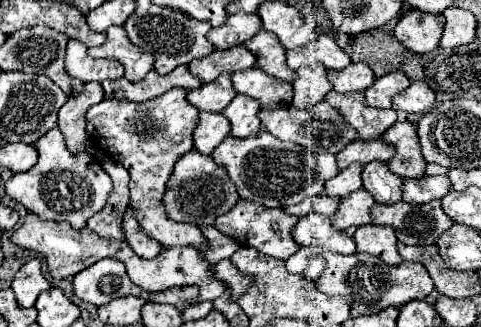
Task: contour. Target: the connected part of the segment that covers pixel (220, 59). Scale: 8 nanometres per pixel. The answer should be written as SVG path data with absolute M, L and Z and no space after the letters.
M245 46L227 50L215 50L205 58L197 58L189 64L189 70L203 82L213 82L221 72L237 72L255 66L255 56Z

